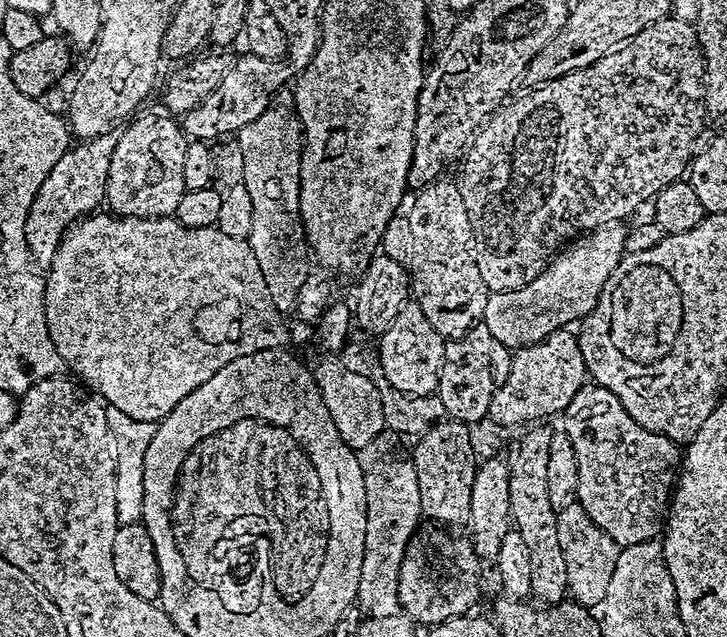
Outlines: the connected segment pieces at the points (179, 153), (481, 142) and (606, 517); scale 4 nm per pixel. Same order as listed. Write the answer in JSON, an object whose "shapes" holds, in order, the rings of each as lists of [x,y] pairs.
{"shapes":[[[[140,120],[131,124],[119,135],[110,158],[110,174],[104,191],[107,211],[117,218],[134,220],[175,217],[186,191],[182,165],[186,163],[188,144],[181,125],[163,124],[160,120]]],[[[669,18],[660,21],[659,24],[653,24],[641,36],[625,43],[620,51],[611,52],[594,66],[583,68],[569,76],[564,76],[561,80],[539,87],[533,91],[536,93],[529,100],[522,101],[517,108],[510,109],[508,113],[505,111],[497,115],[468,149],[466,159],[463,161],[464,177],[458,180],[462,200],[466,202],[466,210],[470,210],[472,229],[476,232],[478,249],[476,265],[482,270],[482,282],[486,282],[489,293],[518,292],[531,287],[541,279],[557,253],[577,239],[575,236],[579,232],[591,234],[601,226],[612,226],[617,222],[624,222],[620,220],[634,215],[647,200],[648,203],[655,201],[664,188],[679,181],[689,171],[698,152],[696,143],[704,132],[704,119],[708,116],[708,104],[704,101],[704,84],[706,85],[706,65],[697,29],[693,25],[691,28],[684,20]]],[[[599,386],[593,389],[592,393],[589,391],[583,397],[584,405],[582,400],[579,407],[571,413],[572,421],[568,424],[567,443],[576,457],[578,480],[580,476],[580,500],[584,503],[583,511],[597,527],[616,545],[632,550],[640,546],[636,544],[644,544],[647,540],[654,539],[659,532],[661,535],[665,531],[678,487],[678,473],[682,468],[682,448],[676,441],[640,426],[610,390]]]]}

